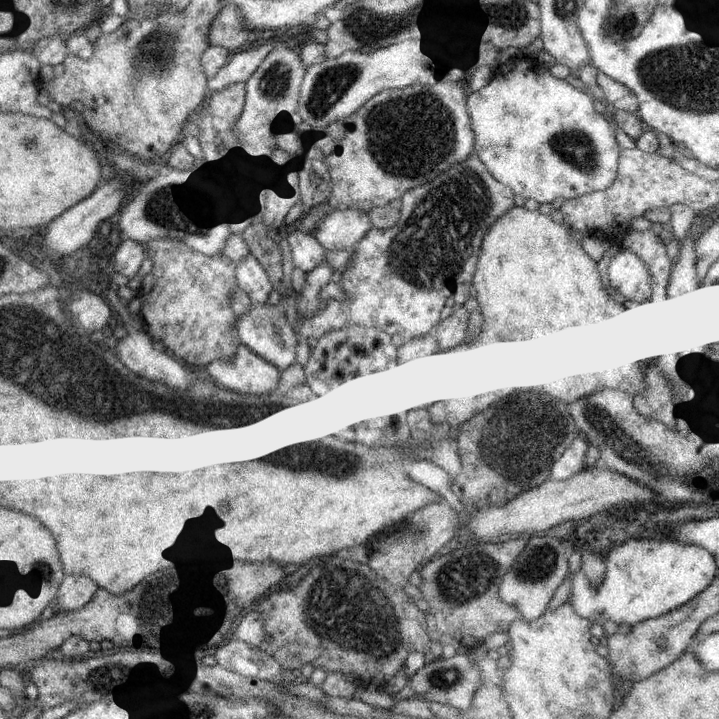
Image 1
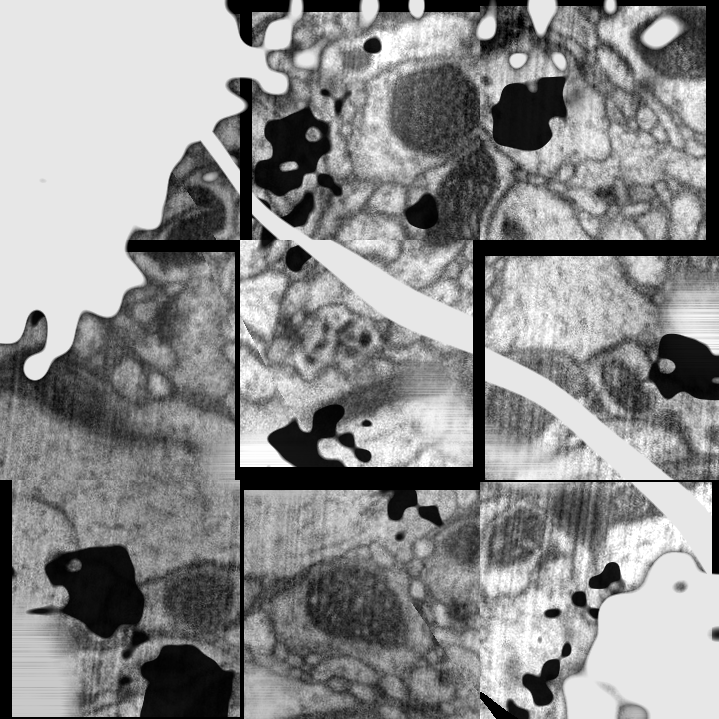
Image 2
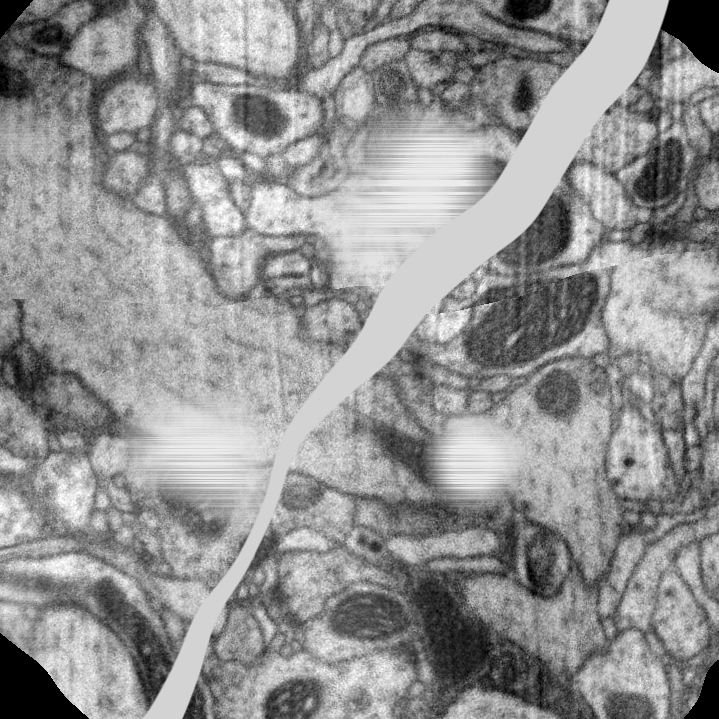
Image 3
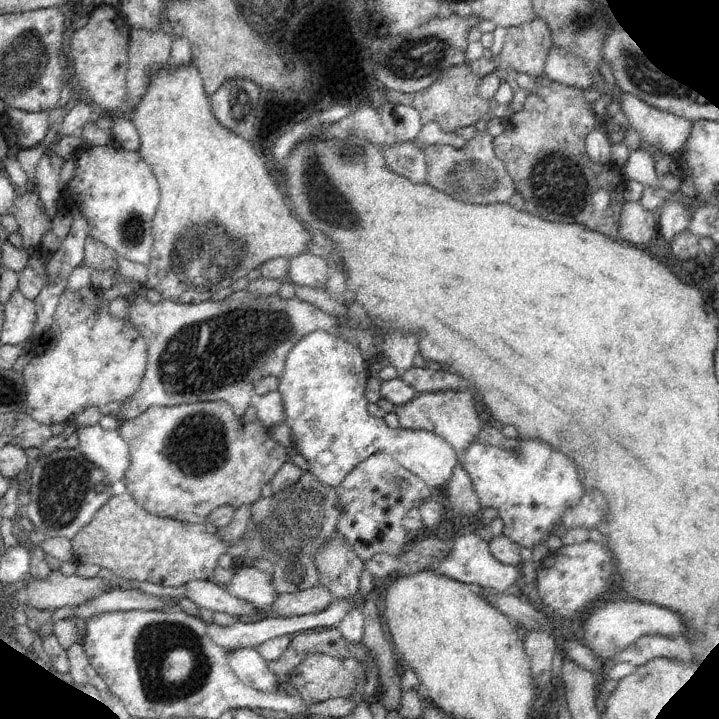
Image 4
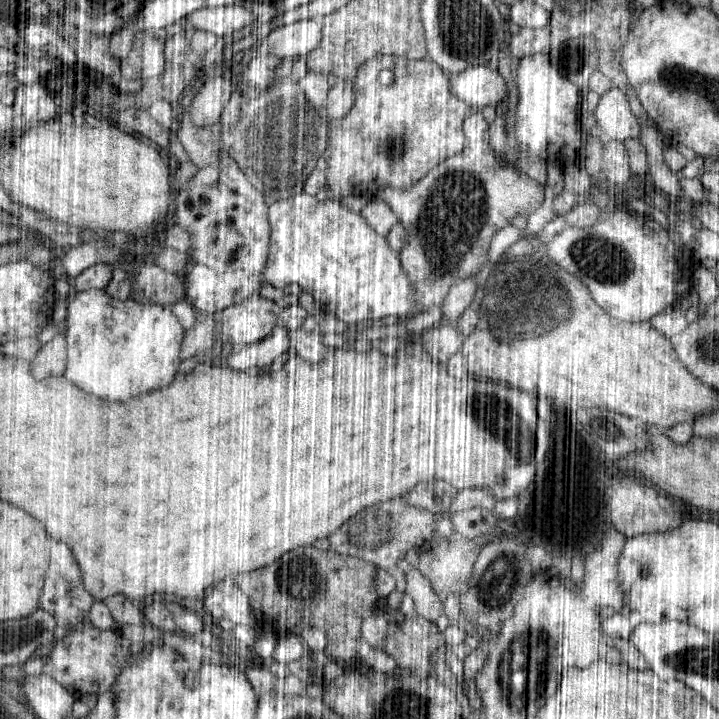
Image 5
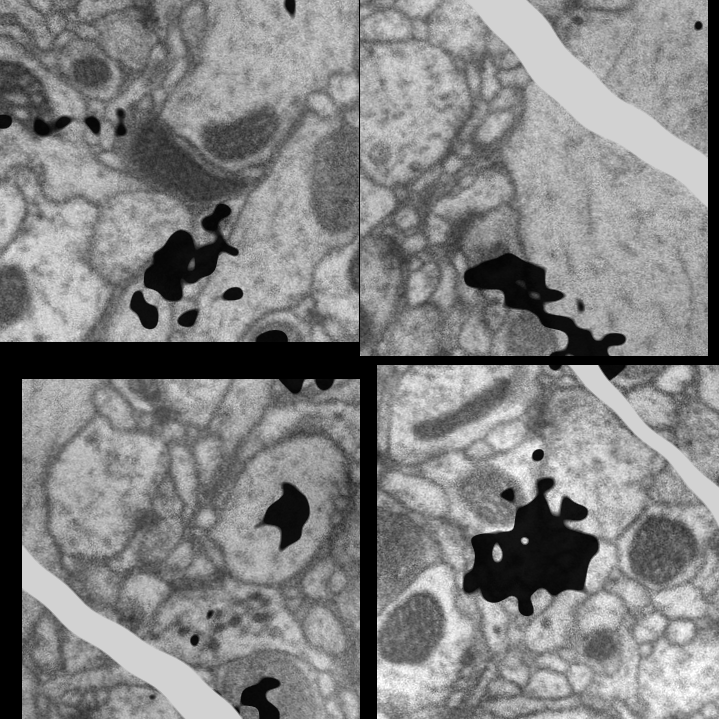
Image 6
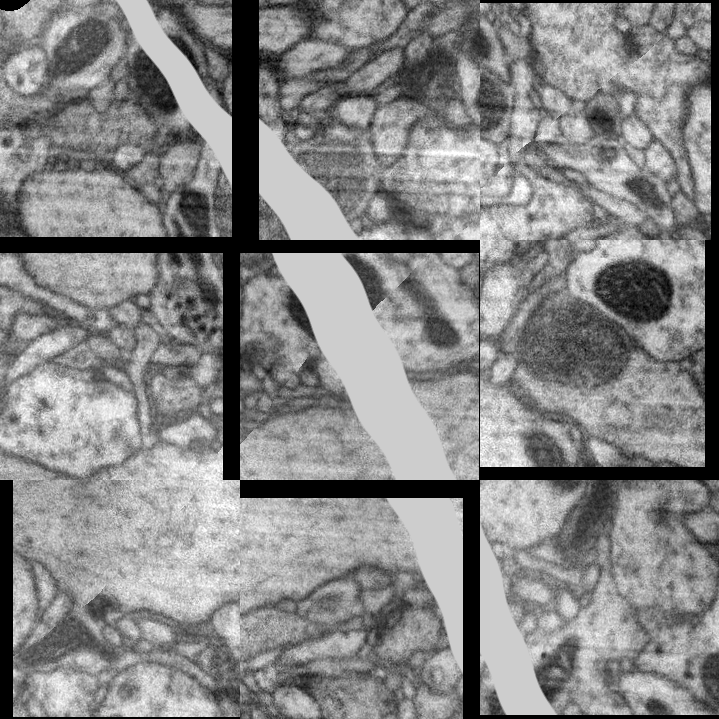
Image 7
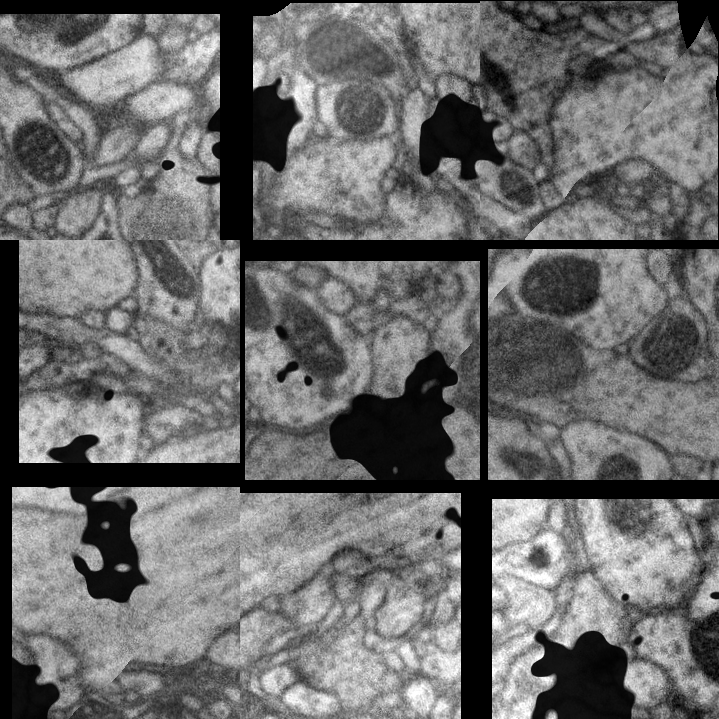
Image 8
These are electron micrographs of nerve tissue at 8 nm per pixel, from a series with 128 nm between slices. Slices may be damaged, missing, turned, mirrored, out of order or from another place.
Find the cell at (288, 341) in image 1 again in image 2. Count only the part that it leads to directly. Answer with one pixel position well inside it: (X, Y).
(258, 303)

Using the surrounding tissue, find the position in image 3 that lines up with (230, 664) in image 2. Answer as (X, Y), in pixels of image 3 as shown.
(57, 471)

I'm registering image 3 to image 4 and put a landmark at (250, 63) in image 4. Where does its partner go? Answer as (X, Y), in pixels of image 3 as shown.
(533, 611)

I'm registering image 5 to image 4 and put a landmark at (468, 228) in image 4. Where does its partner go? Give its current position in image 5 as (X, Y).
(349, 489)

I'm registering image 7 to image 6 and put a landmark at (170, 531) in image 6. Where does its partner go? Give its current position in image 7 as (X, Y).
(108, 350)

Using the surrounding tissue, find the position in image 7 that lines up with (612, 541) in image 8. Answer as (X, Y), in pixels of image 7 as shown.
(638, 553)

